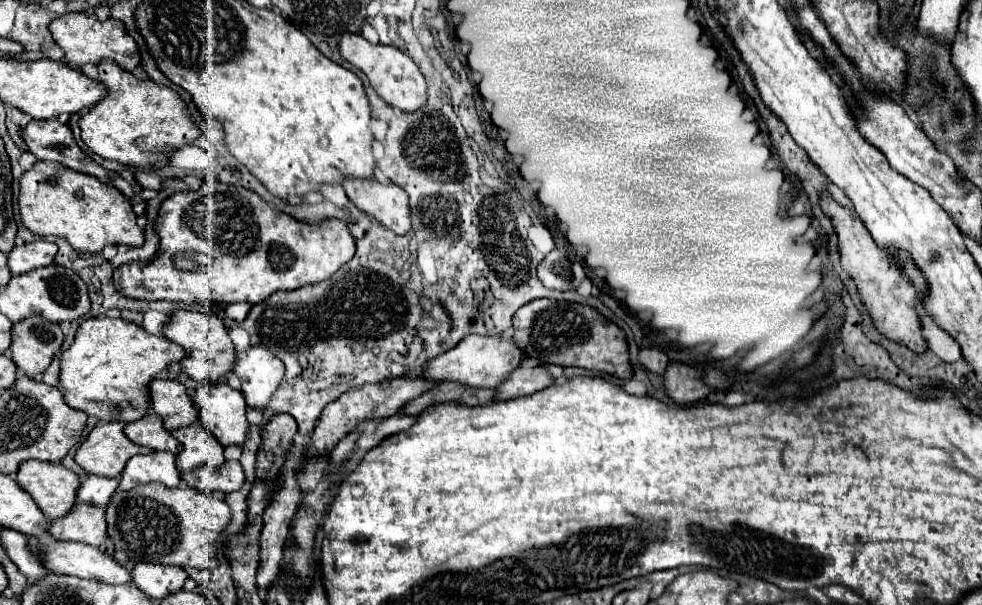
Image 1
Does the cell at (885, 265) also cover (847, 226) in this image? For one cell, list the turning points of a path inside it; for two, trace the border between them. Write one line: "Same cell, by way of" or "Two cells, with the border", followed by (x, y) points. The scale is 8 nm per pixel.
Same cell, by way of (859, 248)

